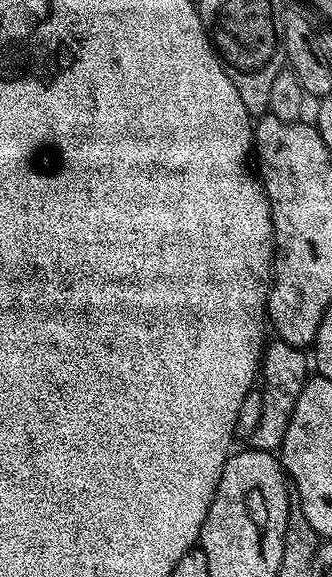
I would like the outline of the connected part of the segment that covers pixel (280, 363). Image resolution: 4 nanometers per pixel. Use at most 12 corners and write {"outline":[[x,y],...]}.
{"outline":[[277,339],[262,354],[263,414],[249,448],[281,450],[312,365]]}

